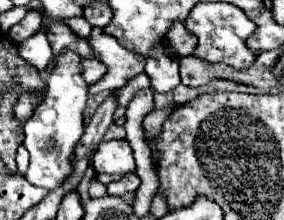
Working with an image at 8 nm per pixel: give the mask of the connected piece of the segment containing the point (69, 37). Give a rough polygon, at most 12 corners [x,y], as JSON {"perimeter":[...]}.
{"perimeter":[[63,21],[49,23],[53,55],[73,51],[95,57],[85,37],[77,37]]}

